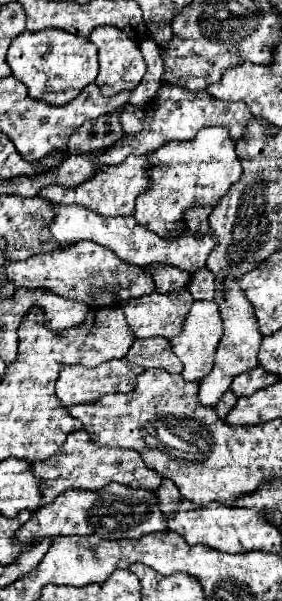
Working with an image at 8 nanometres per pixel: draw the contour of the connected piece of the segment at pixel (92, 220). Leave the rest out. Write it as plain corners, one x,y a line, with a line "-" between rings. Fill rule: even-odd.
51,204
51,206
53,206
55,216
49,222
49,230
53,238
59,242
59,246
67,248
81,240
91,240
91,242
111,248
127,264
135,264
141,268
149,264
171,264
175,268
183,268
185,272
193,274
195,270
205,266
205,260
215,246
215,240
211,238
211,234
205,234
199,238
199,236
185,232
183,236
175,240
163,240
155,232
137,224
135,218
131,216
101,216
95,210
83,208
83,206
63,206
63,204

